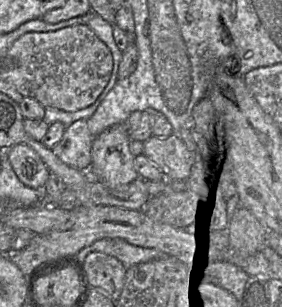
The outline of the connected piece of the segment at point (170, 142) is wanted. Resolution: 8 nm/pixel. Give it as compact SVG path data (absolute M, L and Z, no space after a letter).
M177 134L157 138L151 136L143 142L143 153L163 174L168 182L182 180L190 174L190 160Z

